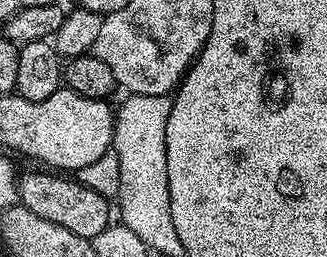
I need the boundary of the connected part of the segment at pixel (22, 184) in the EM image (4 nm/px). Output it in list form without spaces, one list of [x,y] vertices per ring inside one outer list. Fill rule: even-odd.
[[[45,169],[37,170],[41,171],[20,176],[17,185],[20,206],[31,209],[31,213],[55,225],[63,225],[63,229],[71,229],[71,233],[79,233],[79,237],[90,241],[109,227],[110,200],[106,196],[95,193],[95,189],[87,189],[87,185],[77,182],[76,178],[68,174],[50,173]]]

